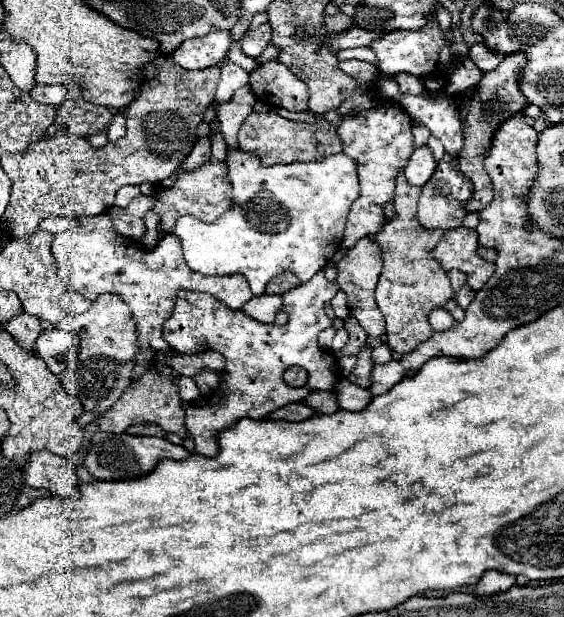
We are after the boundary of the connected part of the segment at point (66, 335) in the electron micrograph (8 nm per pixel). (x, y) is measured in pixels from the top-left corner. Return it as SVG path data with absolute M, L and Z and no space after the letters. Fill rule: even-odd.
M42 330L36 340L36 352L46 362L48 370L58 378L66 370L66 366L78 360L80 338L76 334L64 330Z

